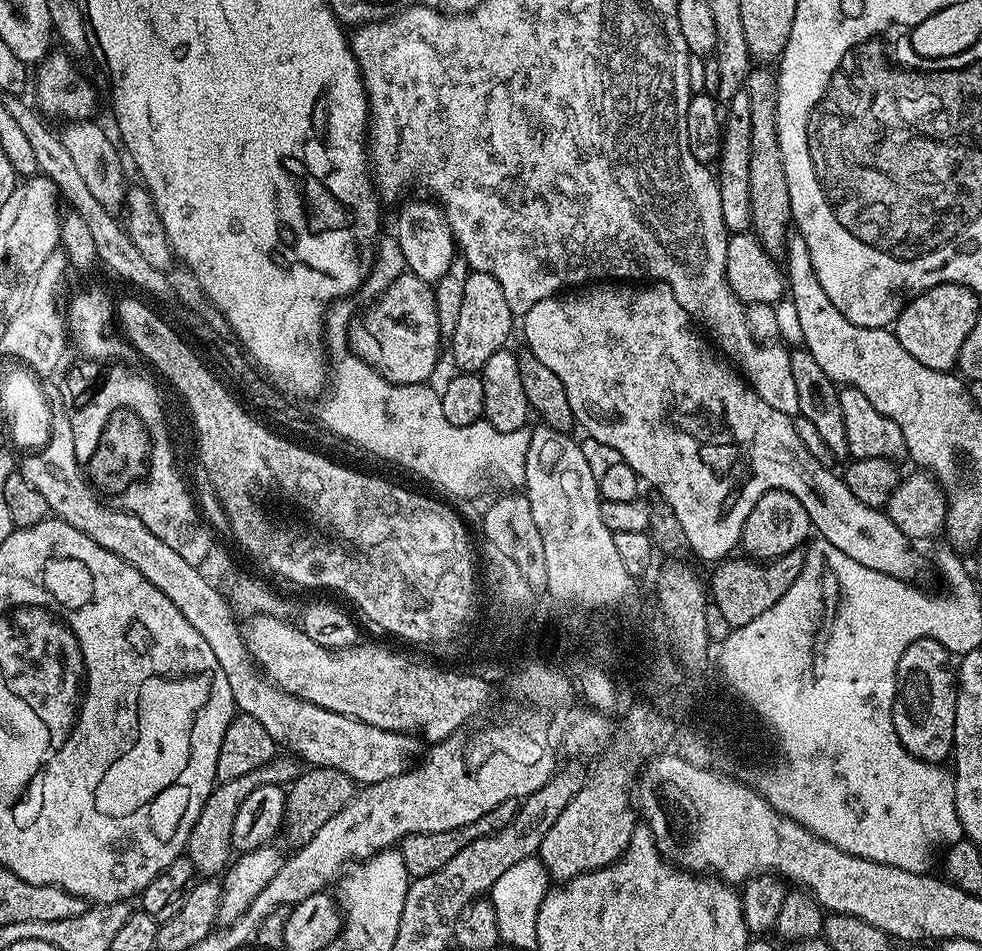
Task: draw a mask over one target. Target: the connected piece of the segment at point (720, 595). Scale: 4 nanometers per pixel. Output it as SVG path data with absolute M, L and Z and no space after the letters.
M799 551L790 552L769 564L751 558L732 559L736 558L728 558L715 565L712 586L710 582L711 603L722 610L722 618L726 618L729 629L746 626L746 622L754 622L758 614L766 614L766 610L770 610L770 606L774 606L774 602L778 602L778 598L782 598L790 586L794 586L794 580L798 574L802 574L804 565L804 557Z

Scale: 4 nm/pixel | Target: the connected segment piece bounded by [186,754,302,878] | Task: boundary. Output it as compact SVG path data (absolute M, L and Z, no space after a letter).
M277 754L269 764L264 764L258 770L250 770L242 778L234 778L225 784L217 783L211 794L206 798L202 810L198 814L198 822L194 822L194 830L190 830L186 855L194 862L197 873L204 878L216 878L227 869L234 859L234 849L231 831L234 830L235 818L239 807L254 790L263 784L291 785L292 781L301 776L302 768L297 757L292 754Z

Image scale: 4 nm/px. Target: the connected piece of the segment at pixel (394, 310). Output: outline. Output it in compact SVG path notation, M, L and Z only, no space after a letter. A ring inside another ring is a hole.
M413 272L403 276L379 293L380 301L373 312L364 316L364 332L360 336L358 351L364 361L395 384L422 384L431 381L440 360L440 327L438 306L433 285L422 282ZM372 340L376 348L372 348Z

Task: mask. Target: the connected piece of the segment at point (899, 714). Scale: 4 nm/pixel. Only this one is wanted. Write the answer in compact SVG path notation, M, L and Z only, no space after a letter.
M924 639L914 642L902 654L898 662L896 675L896 701L894 702L894 730L898 730L898 738L910 754L931 764L943 765L944 759L953 755L954 722L956 721L956 690L958 676L954 671L954 656L950 653L949 645L942 642Z

